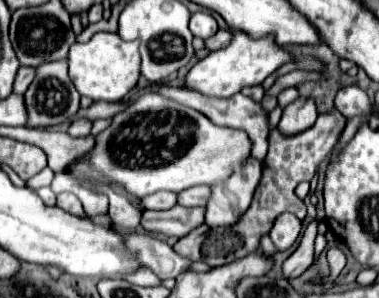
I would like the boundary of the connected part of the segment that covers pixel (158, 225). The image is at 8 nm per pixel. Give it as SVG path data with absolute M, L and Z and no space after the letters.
M174 206L172 210L162 210L162 212L146 210L140 222L140 226L146 232L162 232L176 238L186 236L190 230L194 230L200 224L204 224L204 206L198 208Z

